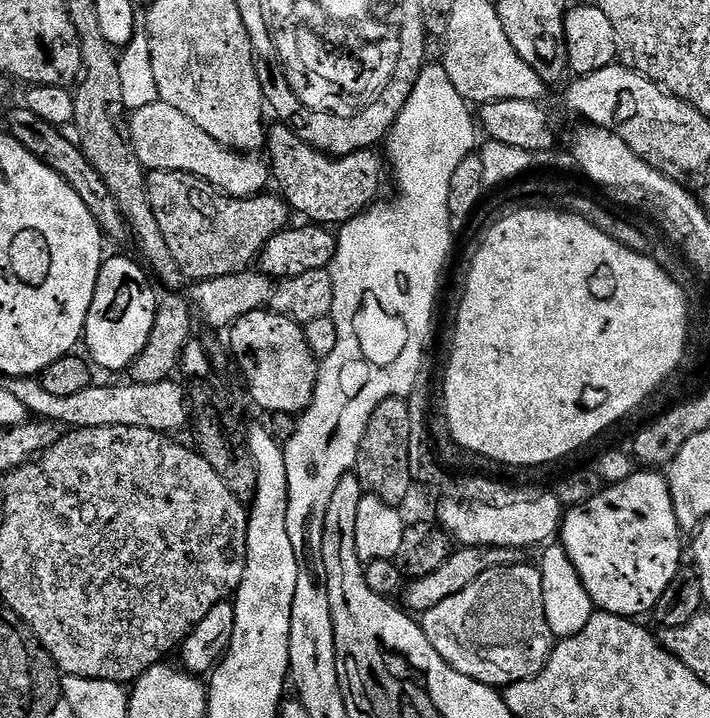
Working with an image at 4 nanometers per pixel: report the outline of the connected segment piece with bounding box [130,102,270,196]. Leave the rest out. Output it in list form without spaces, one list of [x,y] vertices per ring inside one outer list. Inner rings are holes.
[[[157,102],[142,106],[130,116],[132,145],[145,169],[154,172],[188,172],[213,184],[225,196],[259,196],[270,184],[270,169],[256,154],[234,152],[222,146],[202,126],[194,126],[182,110]]]

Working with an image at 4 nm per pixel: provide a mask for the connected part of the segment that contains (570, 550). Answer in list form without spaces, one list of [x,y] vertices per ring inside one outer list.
[[[637,470],[626,482],[607,485],[590,502],[567,509],[558,533],[559,543],[564,545],[578,578],[586,586],[593,605],[601,612],[615,616],[640,618],[643,612],[651,613],[656,607],[662,590],[674,582],[674,574],[682,567],[680,555],[685,555],[678,518],[674,514],[674,502],[668,498],[668,478],[656,470]]]

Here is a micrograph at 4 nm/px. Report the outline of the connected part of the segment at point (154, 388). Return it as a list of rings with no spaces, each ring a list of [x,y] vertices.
[[[31,376],[5,379],[2,387],[10,390],[10,394],[14,394],[14,398],[18,398],[18,402],[22,402],[22,406],[26,406],[26,410],[33,417],[50,420],[53,424],[59,424],[68,430],[101,428],[102,426],[134,426],[135,428],[145,428],[165,434],[176,434],[179,428],[187,429],[189,427],[190,396],[186,388],[180,384],[175,384],[174,381],[175,379],[169,378],[162,382],[150,382],[149,384],[135,382],[100,384],[100,382],[96,382],[93,383],[92,387],[81,390],[79,394],[69,394],[66,398],[58,398],[54,394],[50,394],[50,390],[46,390],[46,386],[42,386],[42,382],[38,378]]]

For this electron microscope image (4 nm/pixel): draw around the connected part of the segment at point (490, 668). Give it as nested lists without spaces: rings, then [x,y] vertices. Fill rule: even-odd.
[[[527,562],[503,564],[500,568],[486,570],[482,578],[474,578],[466,590],[454,594],[454,598],[446,598],[446,602],[438,602],[438,606],[423,613],[422,627],[426,638],[430,638],[430,646],[434,646],[434,650],[438,650],[447,664],[458,670],[458,674],[466,674],[466,678],[490,684],[497,690],[537,676],[554,647],[554,637],[546,622],[542,574],[539,567],[532,565],[531,568]]]

